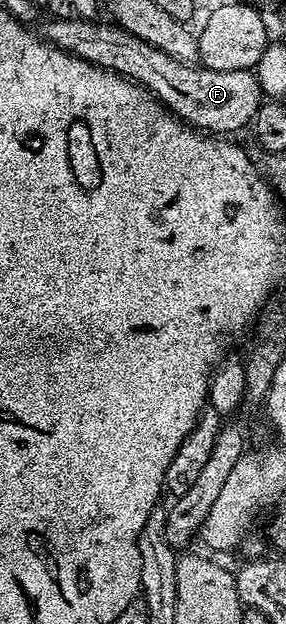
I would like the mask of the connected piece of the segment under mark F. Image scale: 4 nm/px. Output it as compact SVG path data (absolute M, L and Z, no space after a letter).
M80 17L46 20L40 29L41 37L64 52L88 60L94 66L112 70L139 86L145 86L167 111L173 112L188 126L214 136L234 134L255 121L264 95L258 75L253 69L208 70L199 65L180 62L146 43L139 35L129 34L109 21L87 20Z

